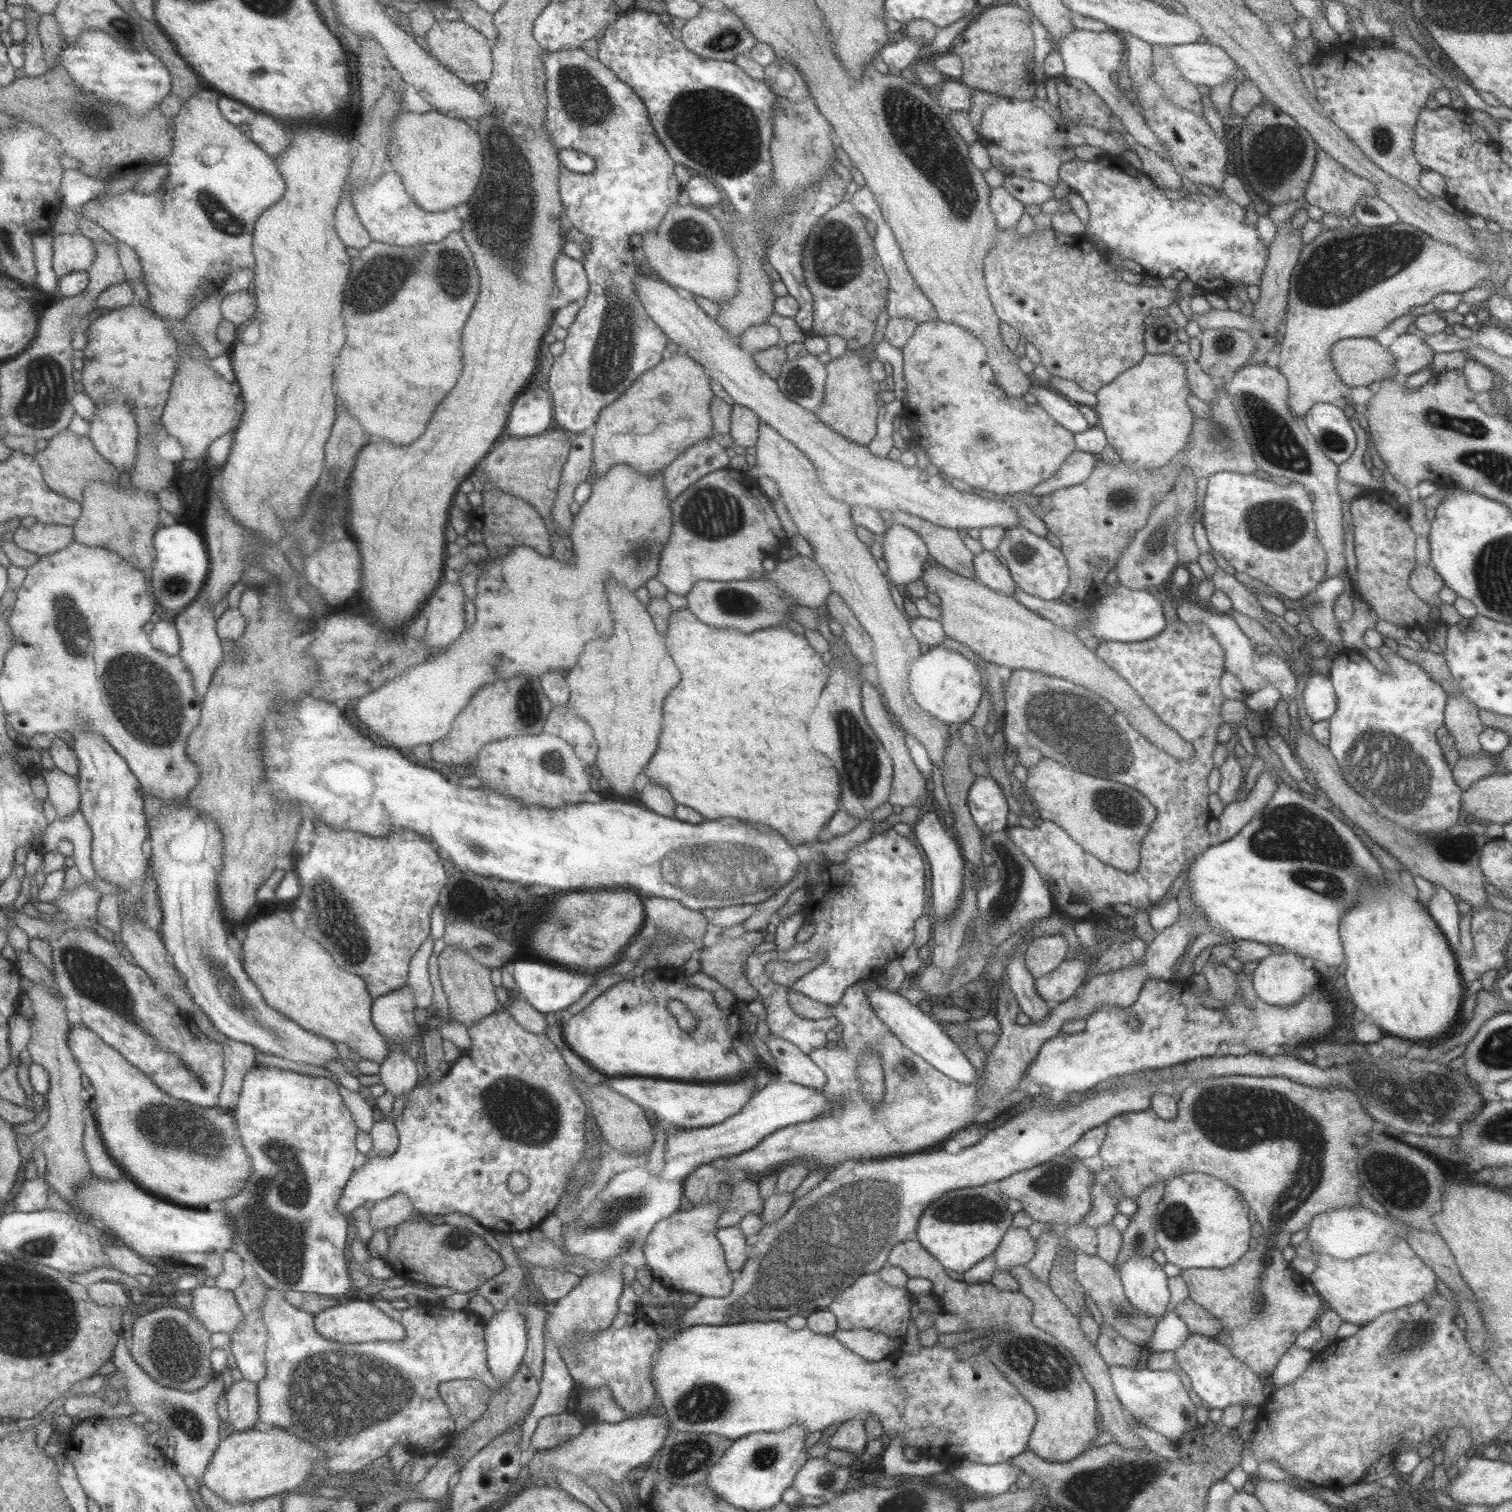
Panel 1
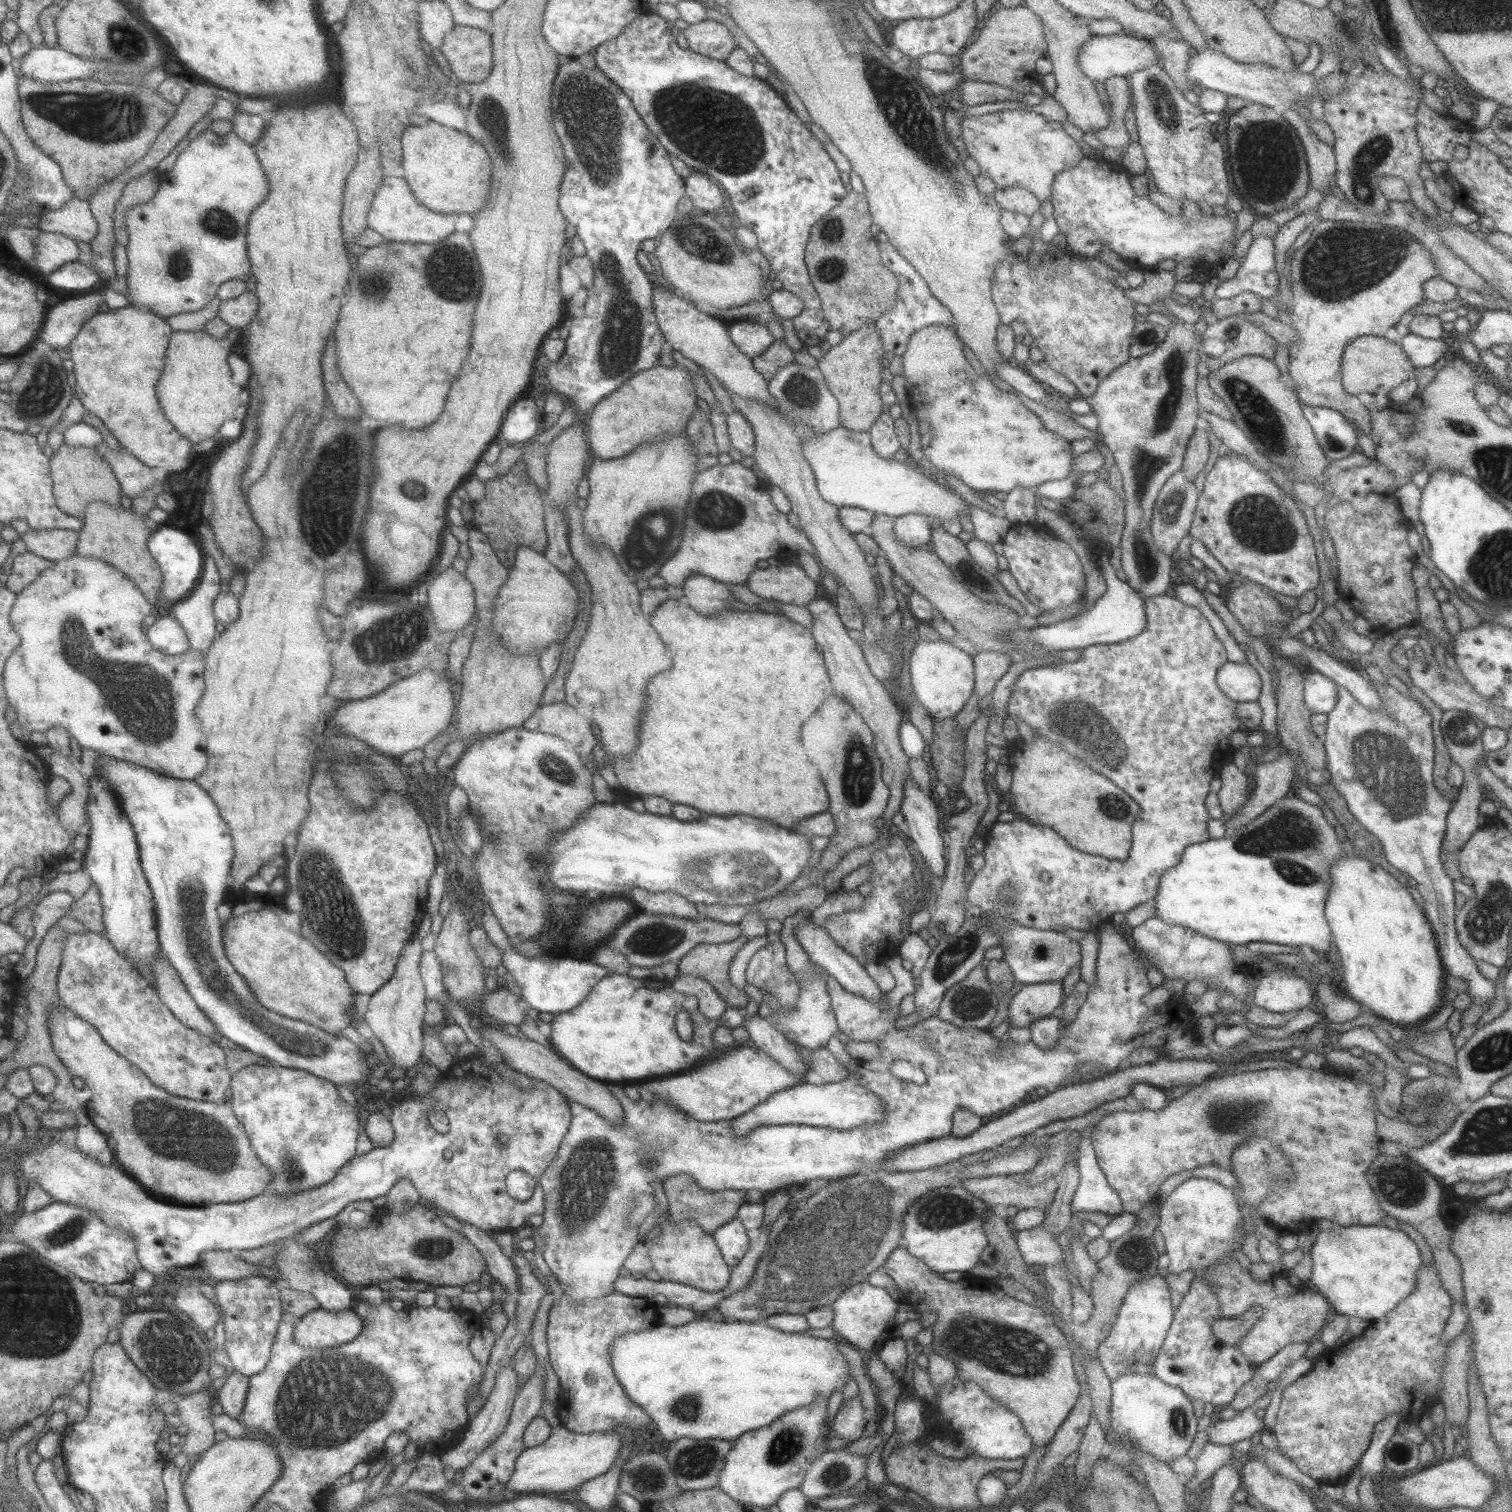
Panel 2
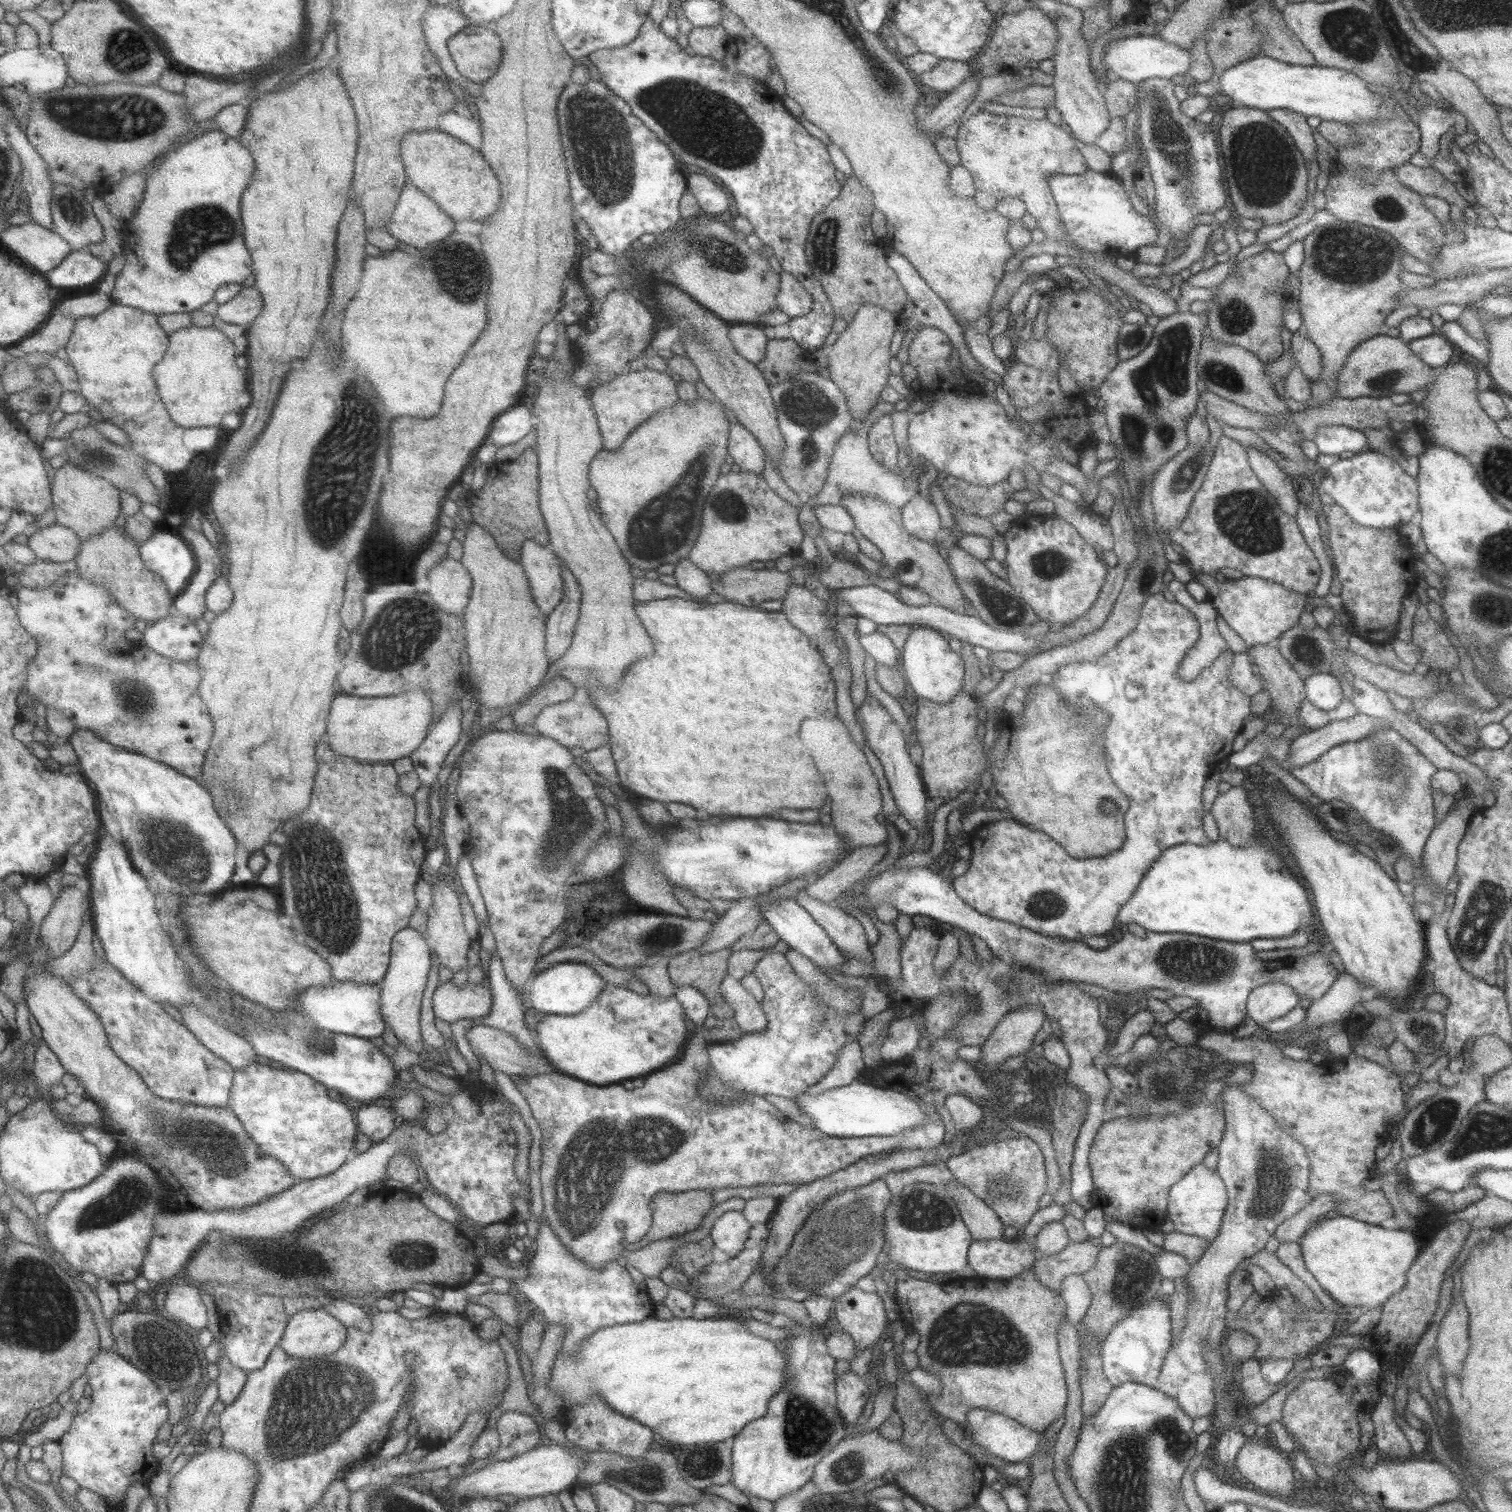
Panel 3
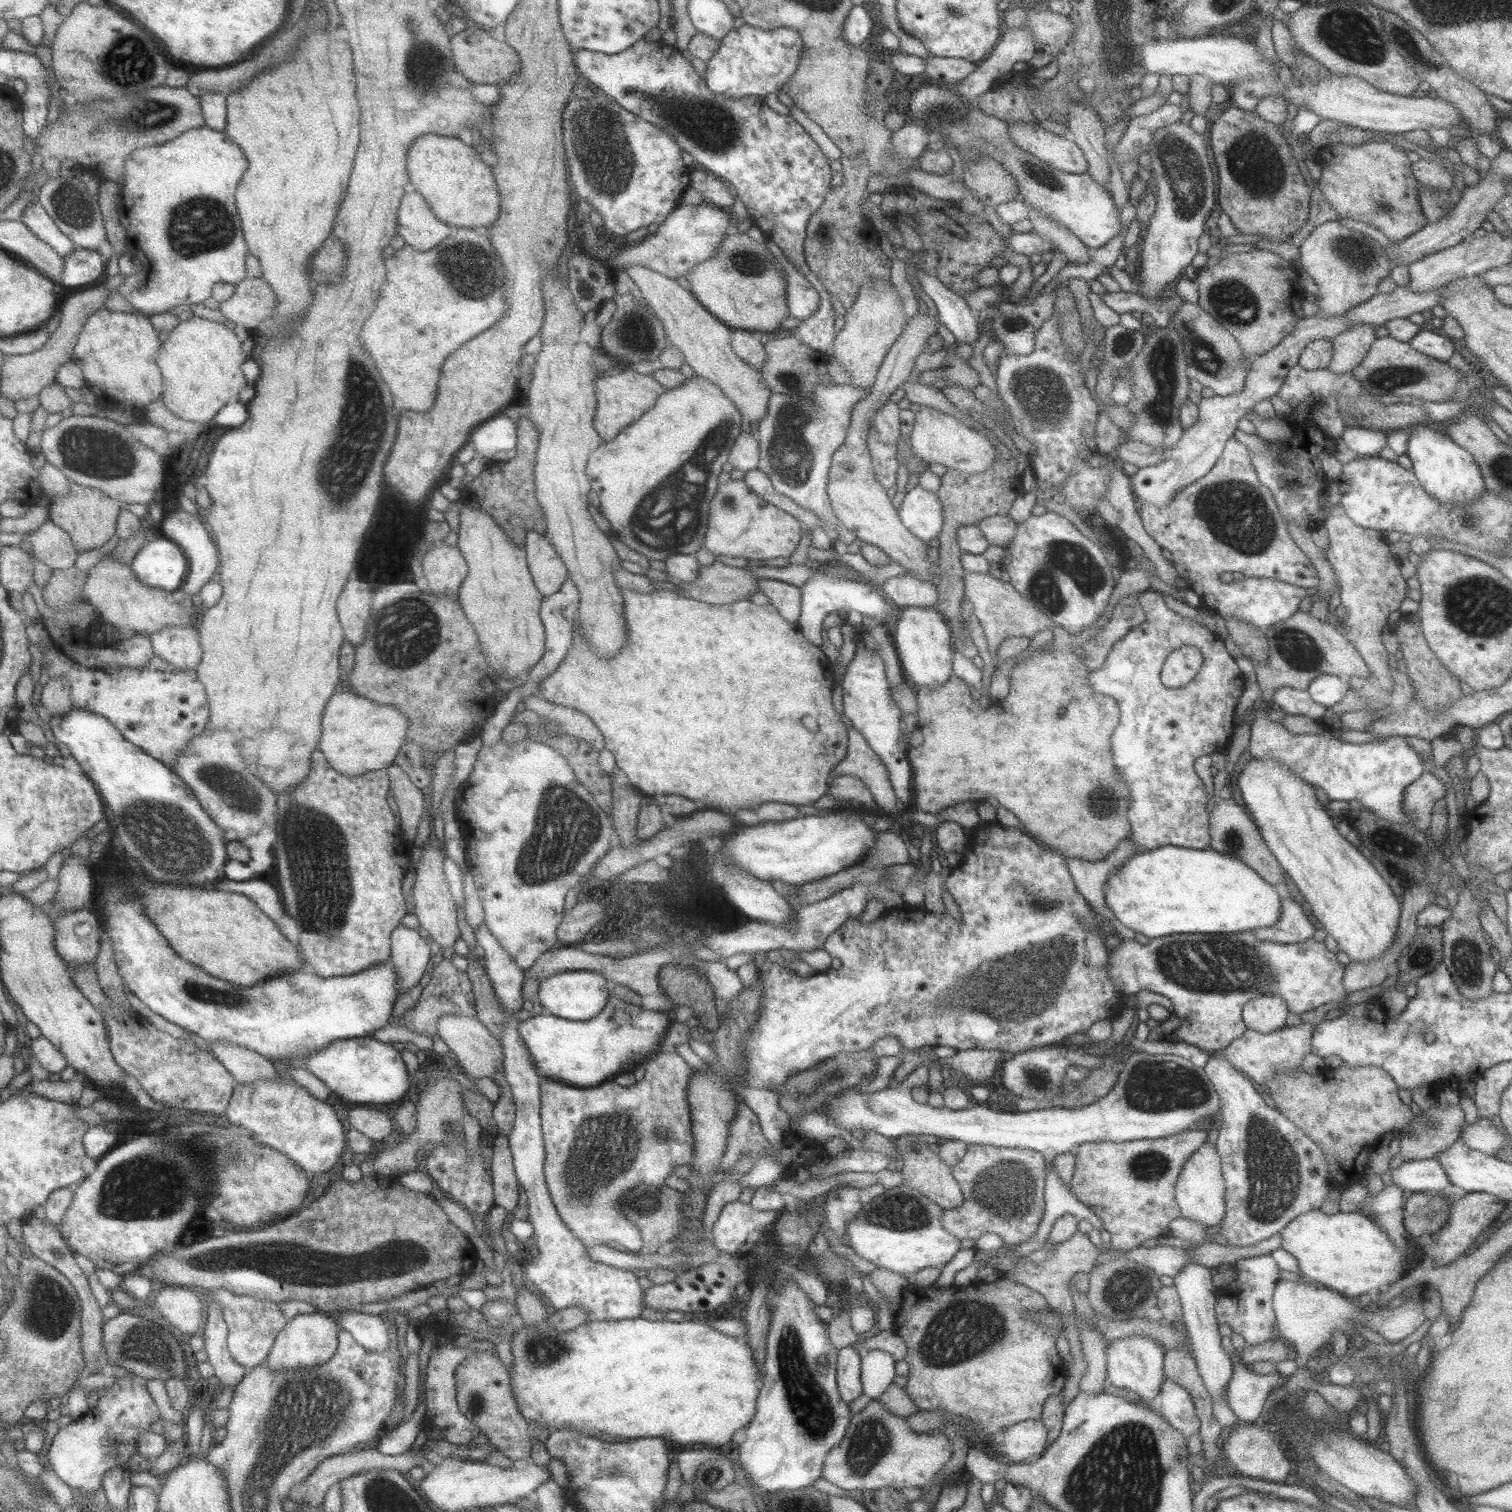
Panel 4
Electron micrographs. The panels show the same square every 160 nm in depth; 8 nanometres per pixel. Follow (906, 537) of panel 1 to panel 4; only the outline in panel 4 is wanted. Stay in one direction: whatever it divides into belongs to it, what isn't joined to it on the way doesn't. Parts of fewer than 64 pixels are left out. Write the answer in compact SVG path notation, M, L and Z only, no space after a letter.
M921 486L907 490L899 501L898 516L903 527L925 544L942 530L942 506L935 492Z

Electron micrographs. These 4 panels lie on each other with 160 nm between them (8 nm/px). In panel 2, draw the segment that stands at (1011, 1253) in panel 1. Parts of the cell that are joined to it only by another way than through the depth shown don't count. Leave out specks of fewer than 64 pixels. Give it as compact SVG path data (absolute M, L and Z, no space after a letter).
M1043 1225L1015 1233L1015 1246L1030 1267L1056 1266L1062 1260L1060 1246Z

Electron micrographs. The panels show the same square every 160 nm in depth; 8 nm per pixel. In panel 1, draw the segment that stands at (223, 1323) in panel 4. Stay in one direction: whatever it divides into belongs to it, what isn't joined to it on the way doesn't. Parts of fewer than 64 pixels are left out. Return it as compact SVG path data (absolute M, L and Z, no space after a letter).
M245 1378L235 1381L225 1392L229 1420L237 1431L251 1430L260 1421L260 1396L258 1384Z

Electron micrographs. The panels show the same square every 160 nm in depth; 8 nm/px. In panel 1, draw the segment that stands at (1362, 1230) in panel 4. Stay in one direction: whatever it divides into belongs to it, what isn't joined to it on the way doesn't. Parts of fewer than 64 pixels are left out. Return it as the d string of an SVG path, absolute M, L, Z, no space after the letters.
M1395 1239L1385 1254L1369 1252L1347 1260L1317 1255L1315 1268L1307 1280L1324 1305L1333 1309L1342 1322L1361 1326L1384 1312L1429 1298L1436 1293L1435 1277L1436 1274L1413 1253L1405 1239Z

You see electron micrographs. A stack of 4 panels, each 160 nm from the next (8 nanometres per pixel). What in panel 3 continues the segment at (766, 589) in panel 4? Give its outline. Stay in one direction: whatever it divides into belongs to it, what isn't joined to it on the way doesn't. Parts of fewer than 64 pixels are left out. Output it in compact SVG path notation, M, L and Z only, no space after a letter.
M791 585L786 588L781 599L780 611L786 616L791 627L797 628L807 638L817 640L817 650L822 654L829 668L837 663L847 663L847 649L836 644L833 629L829 629L829 619L823 619L821 612L827 603L815 597L805 587Z

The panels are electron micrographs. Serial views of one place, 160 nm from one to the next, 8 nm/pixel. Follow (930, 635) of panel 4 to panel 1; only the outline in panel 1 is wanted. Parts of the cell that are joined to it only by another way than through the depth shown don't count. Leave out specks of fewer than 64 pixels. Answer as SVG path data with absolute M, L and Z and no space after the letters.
M941 645L924 648L909 667L908 681L914 701L929 715L947 725L967 722L983 692L977 664Z

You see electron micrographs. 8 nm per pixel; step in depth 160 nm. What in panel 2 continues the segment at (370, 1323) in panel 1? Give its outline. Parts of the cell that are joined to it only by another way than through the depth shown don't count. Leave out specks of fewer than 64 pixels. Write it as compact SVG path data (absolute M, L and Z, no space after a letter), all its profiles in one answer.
M315 1309L296 1320L294 1339L305 1348L327 1348L352 1341L362 1332L362 1319L354 1309Z

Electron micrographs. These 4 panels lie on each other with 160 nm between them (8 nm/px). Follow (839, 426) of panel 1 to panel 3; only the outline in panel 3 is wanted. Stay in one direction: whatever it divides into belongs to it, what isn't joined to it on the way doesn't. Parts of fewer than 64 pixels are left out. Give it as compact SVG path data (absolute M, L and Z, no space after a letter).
M861 305L851 322L838 334L837 339L828 347L829 378L845 395L853 421L865 418L868 412L880 402L879 394L888 384L889 343L896 330L896 313L880 306Z

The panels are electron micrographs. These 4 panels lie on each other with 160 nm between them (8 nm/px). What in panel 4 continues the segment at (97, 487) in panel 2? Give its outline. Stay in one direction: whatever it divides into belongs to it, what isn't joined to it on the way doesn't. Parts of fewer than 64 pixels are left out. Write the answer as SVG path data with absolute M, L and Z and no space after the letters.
M71 482L71 493L67 497L53 500L49 519L67 530L79 553L105 546L118 532L118 521L124 504L107 495L103 490L88 488Z

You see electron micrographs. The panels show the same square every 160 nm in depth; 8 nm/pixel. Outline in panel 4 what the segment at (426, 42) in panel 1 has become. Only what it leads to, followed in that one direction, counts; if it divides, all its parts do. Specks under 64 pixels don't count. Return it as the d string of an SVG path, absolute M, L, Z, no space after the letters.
M475 26L465 27L459 34L451 36L449 48L456 72L469 84L503 86L511 77L515 77L515 73L519 73L520 60L515 50L504 41L493 40L487 31Z

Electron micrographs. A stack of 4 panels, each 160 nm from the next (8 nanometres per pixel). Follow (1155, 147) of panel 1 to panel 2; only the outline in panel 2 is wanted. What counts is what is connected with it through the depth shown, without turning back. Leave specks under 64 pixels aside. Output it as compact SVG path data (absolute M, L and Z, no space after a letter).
M1111 34L1110 36L1091 36L1085 44L1079 46L1079 53L1075 55L1079 72L1087 76L1091 82L1105 82L1107 78L1121 76L1127 78L1137 71L1141 71L1159 62L1158 54L1153 50L1150 41L1124 36L1122 34Z

